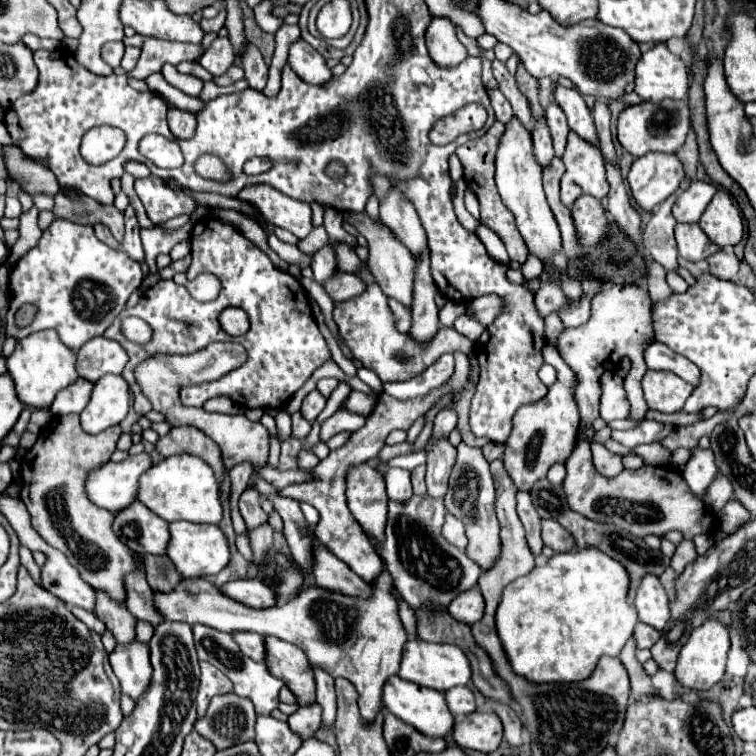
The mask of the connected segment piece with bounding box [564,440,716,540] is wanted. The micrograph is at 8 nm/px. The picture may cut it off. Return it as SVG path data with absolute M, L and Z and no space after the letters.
M578 440L574 452L566 460L566 470L568 474L564 480L564 490L568 506L594 522L612 522L640 538L648 534L662 538L670 530L680 530L686 534L686 540L692 540L696 534L710 534L714 530L714 514L706 510L698 498L694 498L680 472L678 478L672 478L672 468L668 466L644 464L640 470L622 470L616 478L606 480L592 464L590 444Z

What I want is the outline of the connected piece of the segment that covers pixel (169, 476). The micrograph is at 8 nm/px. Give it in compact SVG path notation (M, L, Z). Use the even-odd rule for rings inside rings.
M192 454L164 458L142 474L138 500L166 522L188 520L196 524L218 524L222 520L220 484L216 482L212 468L202 458Z

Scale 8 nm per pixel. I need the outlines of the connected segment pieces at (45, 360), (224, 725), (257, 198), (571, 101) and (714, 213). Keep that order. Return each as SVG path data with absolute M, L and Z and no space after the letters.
M40 330L34 332L22 340L18 340L16 350L8 358L8 372L14 378L16 384L16 394L20 402L26 406L36 406L36 408L46 408L52 404L54 396L74 384L78 380L76 372L76 354L62 346L58 334L54 330Z
M236 694L214 696L202 720L194 724L204 738L212 740L218 750L254 740L256 712L252 702Z
M266 184L246 186L238 200L250 204L258 216L252 216L260 226L280 226L298 238L306 238L312 230L312 210L308 202L294 200Z
M556 84L556 88L554 88L554 100L564 110L564 114L568 116L568 126L574 132L578 132L580 138L598 144L592 112L588 110L582 94L578 90L574 90L574 88L564 88L564 86Z
M718 190L700 218L700 228L706 232L710 242L716 242L720 248L734 246L742 240L744 222L740 210L732 202L730 194Z

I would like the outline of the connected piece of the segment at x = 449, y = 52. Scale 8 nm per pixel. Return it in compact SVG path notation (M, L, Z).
M432 18L426 28L426 46L430 58L438 66L456 66L466 58L466 48L460 44L454 32L454 24L448 18Z

